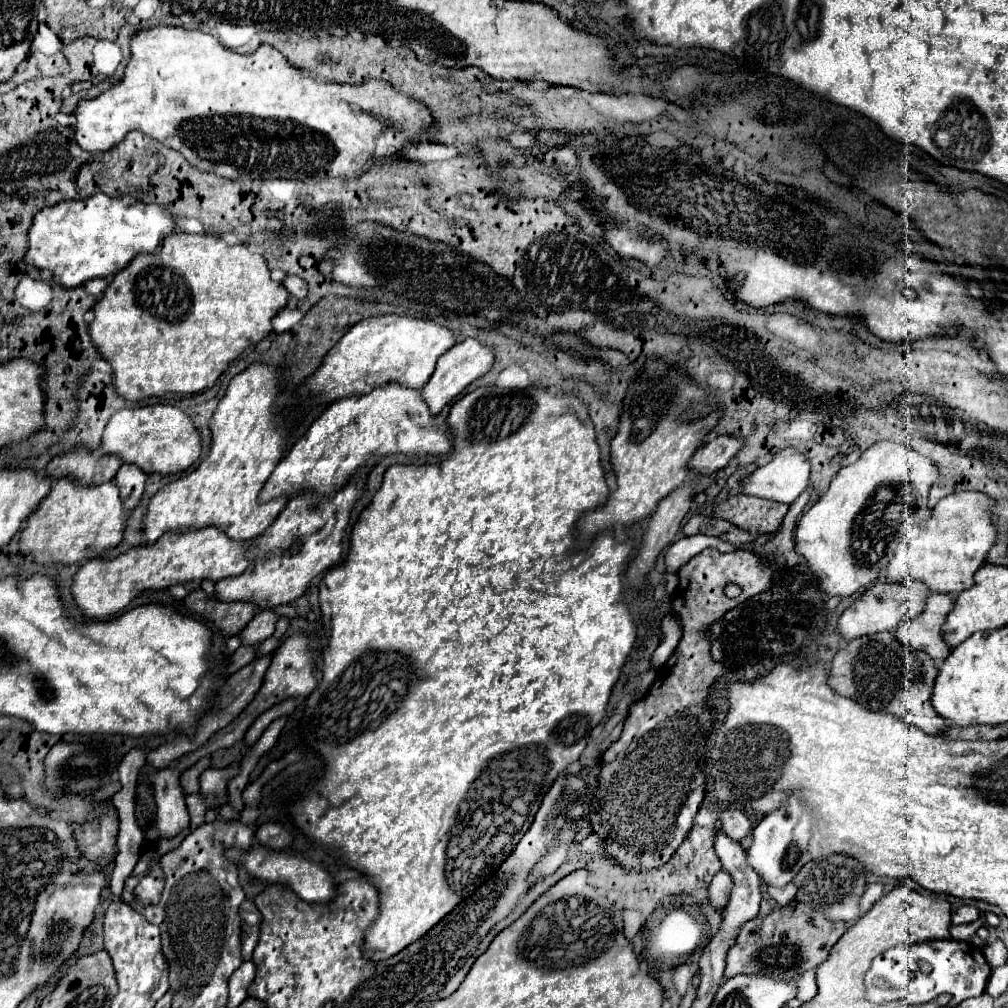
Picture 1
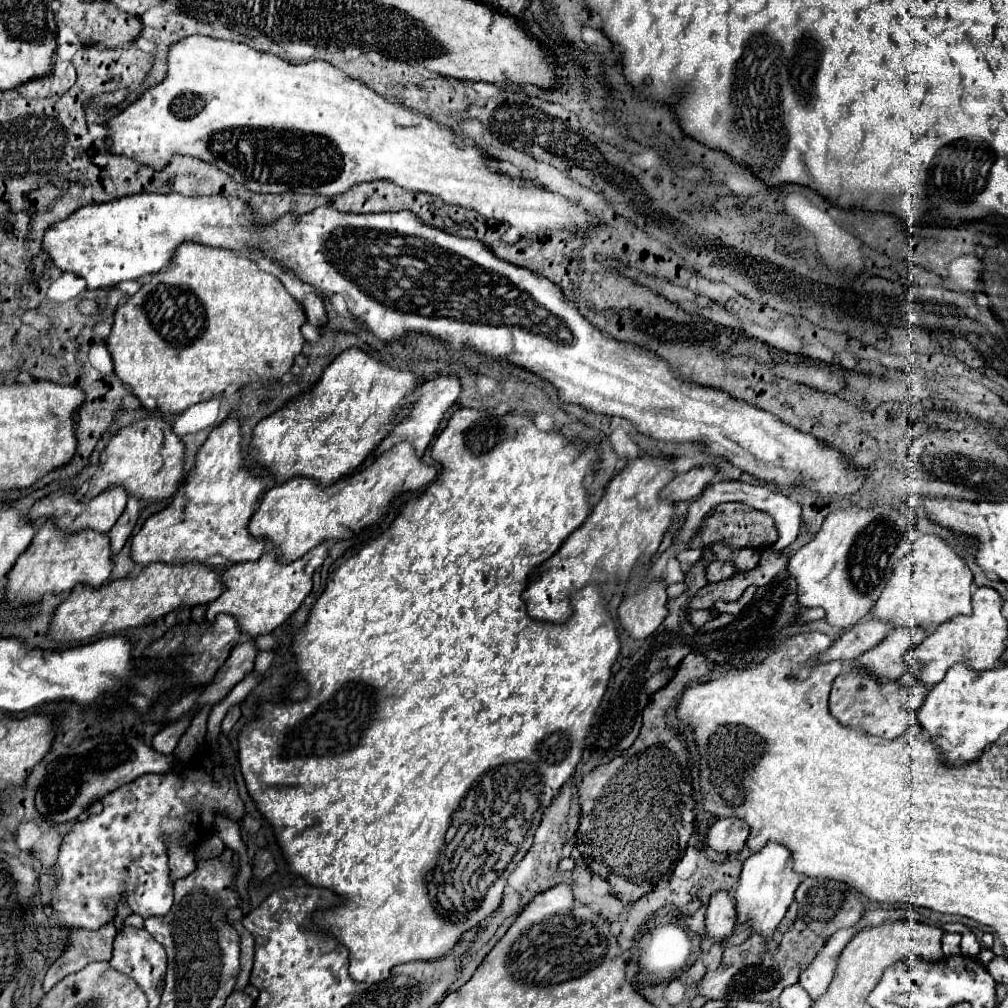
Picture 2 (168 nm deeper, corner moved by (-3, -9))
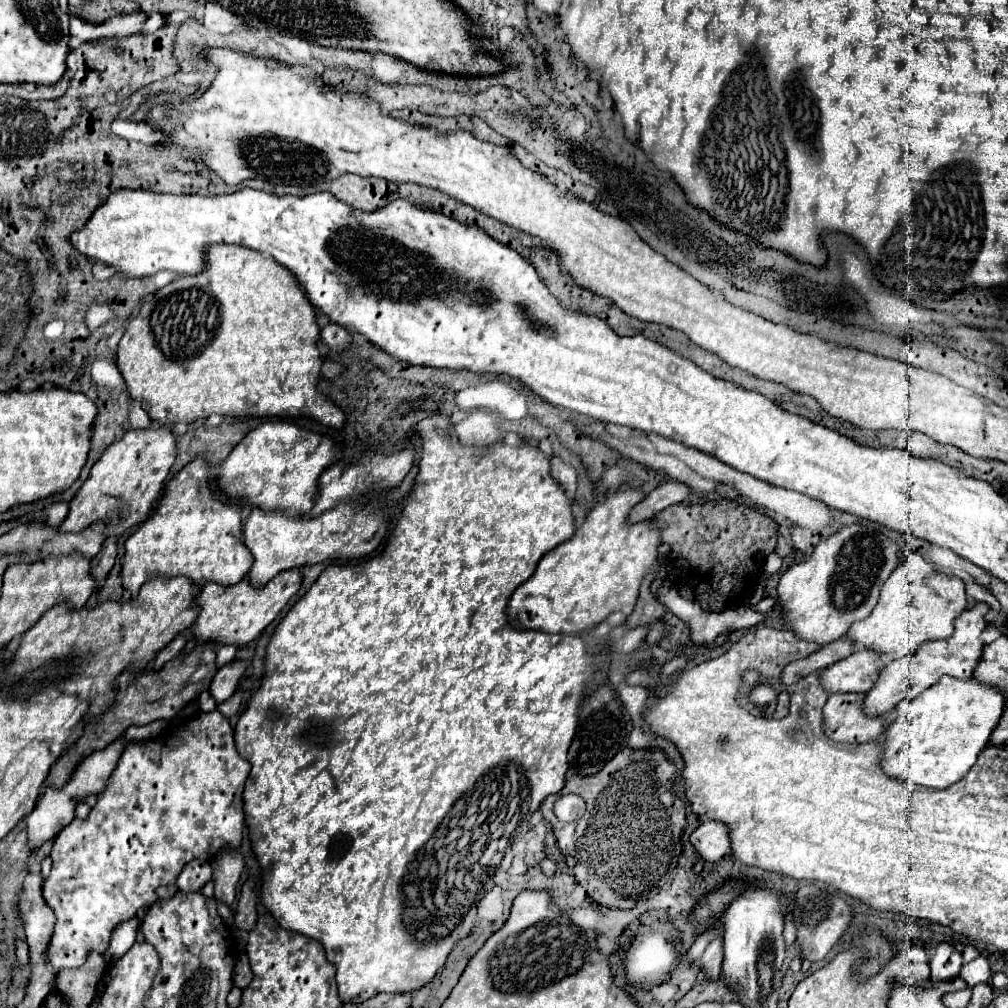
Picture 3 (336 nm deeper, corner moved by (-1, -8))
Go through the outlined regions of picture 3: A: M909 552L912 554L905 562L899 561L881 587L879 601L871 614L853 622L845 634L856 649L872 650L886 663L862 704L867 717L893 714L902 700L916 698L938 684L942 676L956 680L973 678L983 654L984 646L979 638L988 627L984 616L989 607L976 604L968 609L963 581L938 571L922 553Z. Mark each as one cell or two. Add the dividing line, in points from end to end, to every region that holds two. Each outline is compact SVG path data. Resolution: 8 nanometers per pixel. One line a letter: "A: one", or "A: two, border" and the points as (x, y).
A: two, border (967, 609), (953, 621), (950, 635), (926, 641), (910, 655), (886, 664)

